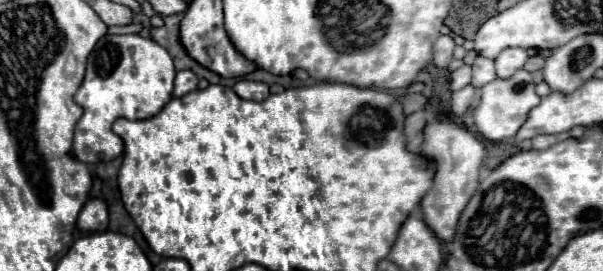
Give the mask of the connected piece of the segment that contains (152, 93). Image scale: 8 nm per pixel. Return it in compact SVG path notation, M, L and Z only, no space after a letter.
M140 34L102 36L88 58L84 82L74 96L84 110L74 132L76 158L86 164L118 158L124 152L124 142L112 132L114 120L144 120L156 116L172 98L174 76L176 70L170 54L152 38L144 38Z

